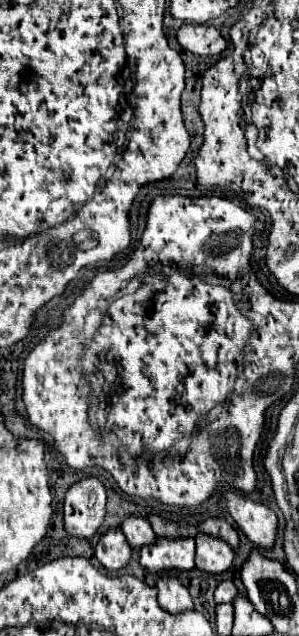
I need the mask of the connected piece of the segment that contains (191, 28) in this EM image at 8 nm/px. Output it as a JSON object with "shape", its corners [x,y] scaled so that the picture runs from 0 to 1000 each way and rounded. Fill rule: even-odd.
{"shape":[[[605,39],[592,61],[612,77],[659,86],[732,86],[759,77],[759,64],[712,39]]]}

